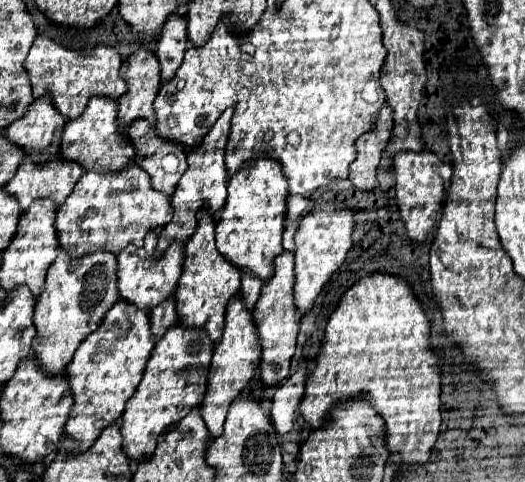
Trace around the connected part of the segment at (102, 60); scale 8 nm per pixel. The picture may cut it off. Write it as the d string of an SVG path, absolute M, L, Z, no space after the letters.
M38 35L38 39L34 39L30 47L24 67L28 69L34 97L40 97L44 93L52 95L56 109L66 119L74 119L84 111L90 97L106 95L106 97L118 99L126 91L126 81L118 75L120 63L122 63L120 53L112 45L98 43L86 49L72 49L72 47L60 45L58 41L46 35Z

